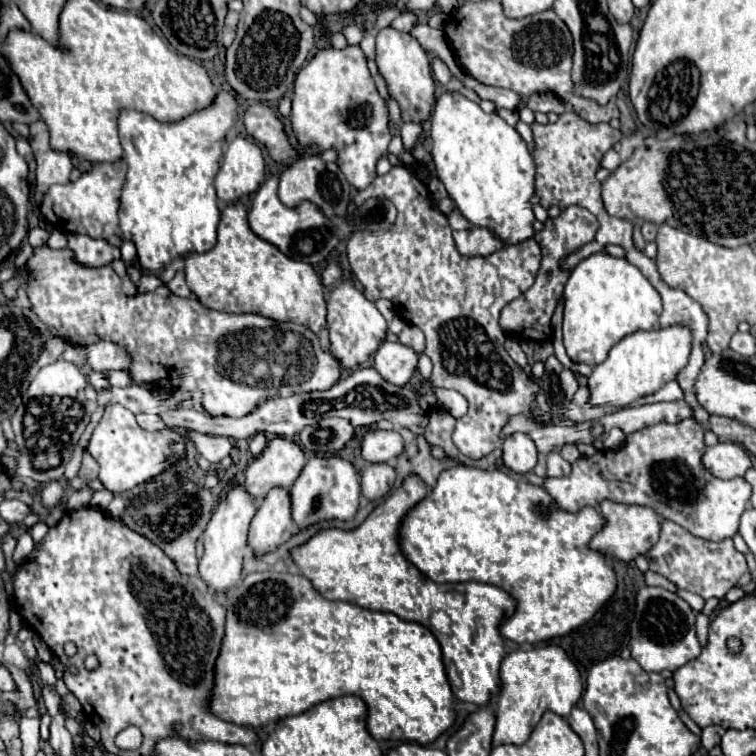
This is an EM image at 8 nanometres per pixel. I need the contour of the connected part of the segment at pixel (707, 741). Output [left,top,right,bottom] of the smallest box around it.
[701,725,725,751]

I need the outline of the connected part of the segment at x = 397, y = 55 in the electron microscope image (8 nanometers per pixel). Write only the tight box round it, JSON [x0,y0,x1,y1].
[375,27,435,123]

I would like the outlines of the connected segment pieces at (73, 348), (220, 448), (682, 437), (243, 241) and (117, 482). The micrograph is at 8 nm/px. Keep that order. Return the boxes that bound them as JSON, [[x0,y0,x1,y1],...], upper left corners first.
[[63,345,85,367],[175,429,231,463],[543,419,751,541],[185,201,325,333],[87,405,185,493]]

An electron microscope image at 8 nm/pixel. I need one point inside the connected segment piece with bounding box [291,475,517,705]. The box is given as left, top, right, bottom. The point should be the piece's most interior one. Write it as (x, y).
(366, 567)

